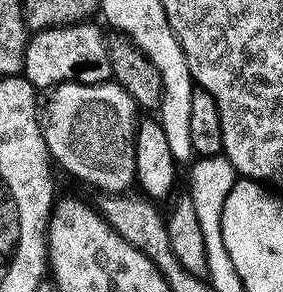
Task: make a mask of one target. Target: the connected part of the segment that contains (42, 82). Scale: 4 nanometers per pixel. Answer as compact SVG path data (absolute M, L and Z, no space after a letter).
M94 23L60 25L54 29L39 29L30 36L25 49L23 76L38 91L74 81L77 84L103 84L113 76L111 59L107 55L107 37Z

